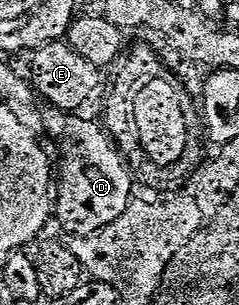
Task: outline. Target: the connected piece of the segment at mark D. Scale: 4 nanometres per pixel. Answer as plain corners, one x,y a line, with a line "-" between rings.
49,110
45,116
45,128
61,143
59,179
55,184
55,216
56,219
61,219
62,226
66,228
64,231
75,236
90,236
105,226
111,226
111,222
115,222
115,218
127,210
134,195
135,180
121,153
109,139
109,133
100,123
92,124
91,121
84,120
81,114
66,114
60,110

